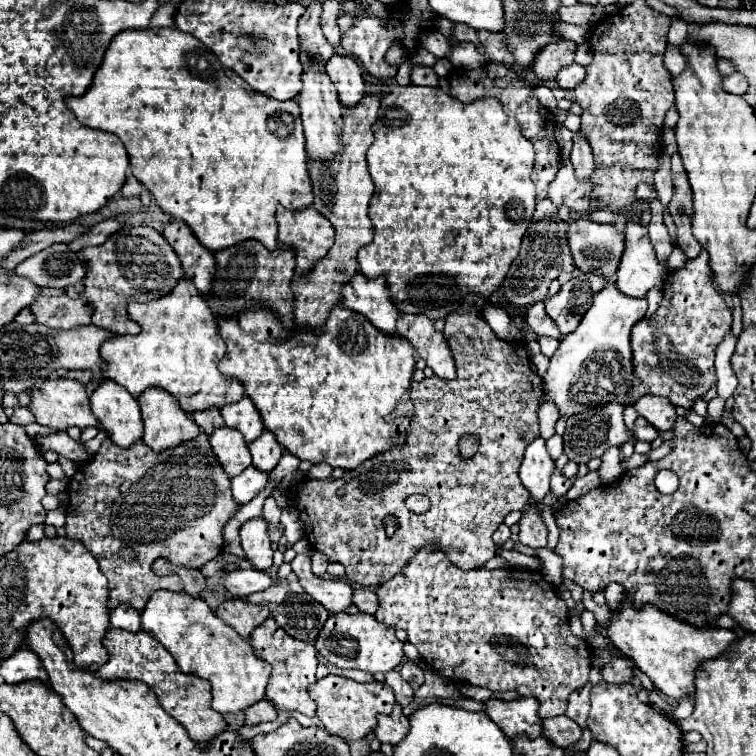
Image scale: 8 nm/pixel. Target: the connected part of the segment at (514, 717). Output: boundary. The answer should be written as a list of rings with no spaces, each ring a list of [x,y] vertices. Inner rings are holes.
[[[520,697],[514,701],[500,701],[500,699],[488,699],[486,701],[486,713],[496,721],[496,725],[514,739],[516,735],[540,735],[542,733],[542,719],[538,717],[538,699],[534,697]]]

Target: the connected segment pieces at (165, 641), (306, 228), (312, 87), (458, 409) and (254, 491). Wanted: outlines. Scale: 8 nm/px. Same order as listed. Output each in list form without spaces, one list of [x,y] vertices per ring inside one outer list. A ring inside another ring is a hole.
[[[158,589],[150,595],[142,611],[142,629],[154,635],[172,653],[184,673],[194,673],[212,683],[212,709],[218,713],[238,713],[264,699],[272,665],[260,659],[254,647],[236,635],[204,599]]]
[[[278,205],[278,239],[296,249],[296,273],[306,273],[334,243],[332,223],[314,207],[290,211]]]
[[[318,57],[304,59],[304,71],[302,71],[302,91],[298,95],[298,105],[302,111],[302,123],[304,123],[304,135],[306,135],[306,151],[312,159],[328,161],[332,155],[340,153],[340,131],[342,131],[342,103],[338,101],[338,93],[334,83],[330,81],[326,73],[326,63]]]
[[[476,295],[476,303],[472,303],[466,311],[458,311],[458,313],[450,313],[446,317],[446,327],[444,327],[444,339],[452,351],[454,357],[454,365],[456,365],[456,379],[440,379],[440,377],[430,377],[430,379],[422,379],[422,381],[412,381],[410,387],[410,399],[414,403],[414,415],[410,419],[408,425],[408,433],[406,433],[406,443],[402,447],[392,447],[390,451],[384,451],[382,455],[374,455],[370,459],[366,459],[364,463],[360,463],[356,469],[346,471],[344,477],[340,479],[302,479],[300,483],[296,483],[290,491],[290,501],[296,507],[300,521],[304,523],[304,535],[308,539],[308,543],[324,553],[330,561],[338,561],[346,567],[346,577],[354,583],[360,585],[380,585],[388,579],[392,579],[392,575],[396,575],[396,571],[400,571],[400,567],[408,561],[408,555],[412,555],[412,551],[416,551],[416,547],[420,547],[420,543],[424,543],[424,539],[436,539],[436,543],[440,543],[440,547],[444,547],[444,551],[448,551],[448,557],[452,559],[452,563],[456,563],[456,567],[464,567],[464,569],[478,569],[482,567],[488,559],[492,559],[496,555],[496,545],[492,541],[494,531],[498,529],[498,525],[504,521],[504,517],[510,511],[524,511],[524,507],[530,503],[530,493],[528,489],[522,485],[520,477],[518,477],[518,469],[524,457],[524,449],[528,447],[528,443],[536,437],[540,437],[540,429],[538,429],[538,409],[540,409],[540,401],[544,395],[544,387],[542,387],[542,379],[532,371],[532,363],[530,363],[530,355],[528,351],[518,345],[518,343],[508,343],[502,341],[494,335],[494,331],[490,329],[488,321],[482,317],[482,309],[488,305],[488,299],[484,299],[482,295]],[[464,435],[474,435],[478,437],[478,451],[474,453],[474,457],[464,459],[460,455],[458,443]],[[412,493],[422,493],[430,499],[430,509],[426,513],[412,513],[404,507],[404,499]],[[386,515],[396,515],[398,517],[398,531],[388,537],[382,525],[382,519]]]
[[[246,467],[240,475],[232,477],[232,495],[234,499],[244,505],[252,501],[260,491],[264,491],[270,485],[270,475],[266,471],[258,471],[256,467]]]

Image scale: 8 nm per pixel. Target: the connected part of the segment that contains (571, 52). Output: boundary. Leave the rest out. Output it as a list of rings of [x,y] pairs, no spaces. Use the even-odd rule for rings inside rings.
[[[554,41],[548,47],[544,47],[544,51],[540,51],[540,59],[536,59],[536,63],[532,65],[532,71],[536,73],[538,79],[544,81],[554,81],[558,71],[570,63],[574,63],[574,55],[576,55],[576,43],[572,41]]]

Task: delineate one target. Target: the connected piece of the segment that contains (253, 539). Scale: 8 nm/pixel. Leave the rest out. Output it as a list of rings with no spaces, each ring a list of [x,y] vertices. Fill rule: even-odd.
[[[254,517],[246,521],[240,529],[242,549],[246,559],[260,571],[270,569],[272,565],[272,549],[268,539],[268,521],[264,517]]]

